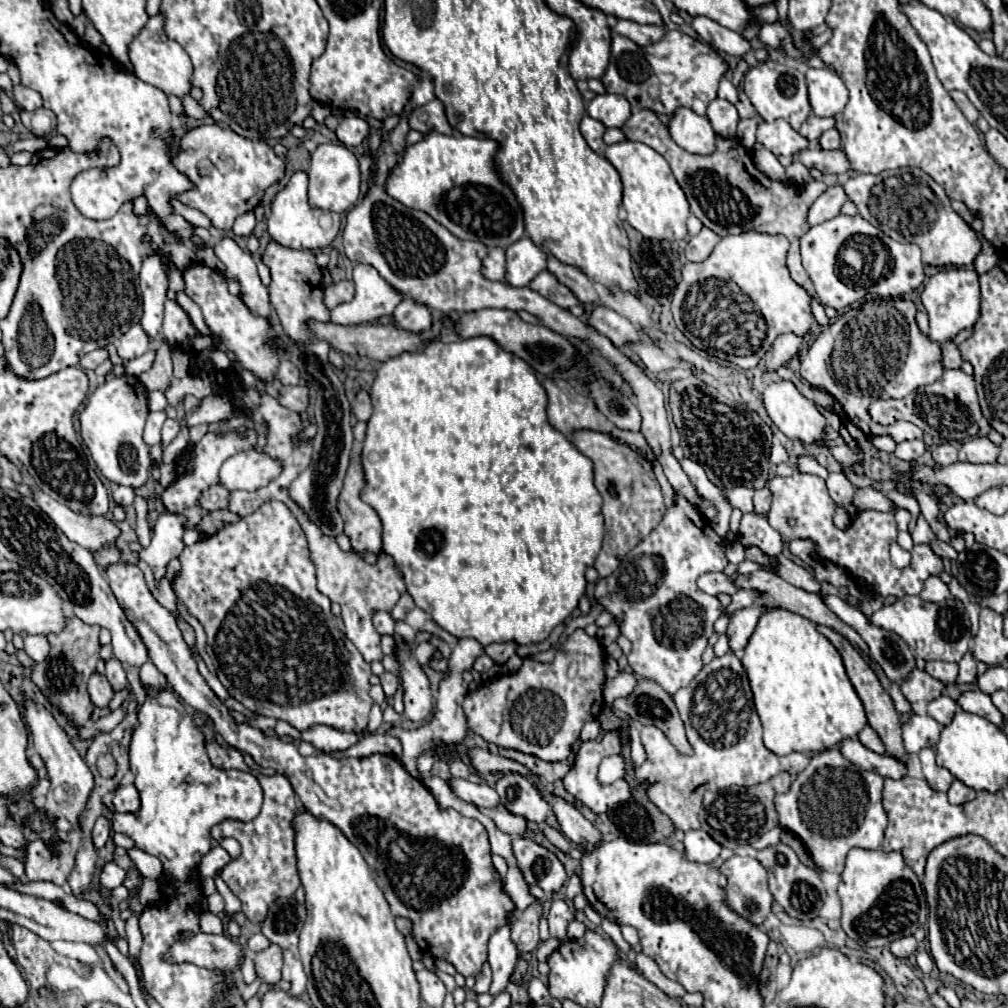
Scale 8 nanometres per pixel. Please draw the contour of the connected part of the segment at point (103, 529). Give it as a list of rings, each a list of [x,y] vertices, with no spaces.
[[[31,487],[33,499],[37,505],[51,517],[51,521],[75,543],[87,547],[87,549],[99,549],[99,547],[113,547],[115,539],[119,535],[119,529],[105,517],[85,517],[79,513],[73,513],[69,507],[57,503],[49,495],[45,495],[39,487]]]

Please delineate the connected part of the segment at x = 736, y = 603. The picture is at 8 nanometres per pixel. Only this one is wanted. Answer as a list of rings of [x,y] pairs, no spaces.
[[[741,589],[741,591],[737,591],[737,593],[733,595],[733,599],[731,599],[729,607],[725,607],[725,611],[723,611],[723,613],[731,615],[731,613],[735,613],[735,611],[743,609],[743,607],[753,607],[755,597],[757,597],[757,593],[755,593],[755,591],[743,591],[743,589]]]

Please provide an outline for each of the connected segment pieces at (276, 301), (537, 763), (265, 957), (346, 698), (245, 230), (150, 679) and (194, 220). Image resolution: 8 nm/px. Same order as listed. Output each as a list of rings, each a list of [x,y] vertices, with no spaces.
[[[269,241],[269,245],[263,251],[263,263],[271,271],[269,295],[271,295],[271,305],[283,327],[283,333],[293,341],[307,341],[311,337],[309,329],[305,327],[307,319],[329,321],[329,309],[323,303],[323,289],[321,289],[323,269],[317,265],[313,251],[293,251],[277,245],[275,241]]]
[[[533,759],[531,771],[533,771],[535,775],[539,775],[543,781],[553,783],[553,781],[565,777],[565,773],[569,771],[569,765],[563,763],[563,761],[559,761],[559,763],[545,763],[545,761],[541,761],[541,759]]]
[[[269,945],[267,949],[263,949],[263,951],[259,951],[255,955],[255,971],[257,971],[257,977],[263,983],[277,985],[281,981],[281,963],[283,963],[281,949],[277,945]]]
[[[269,501],[261,509],[257,509],[253,515],[243,517],[235,523],[229,523],[229,525],[221,527],[211,537],[199,539],[195,545],[183,549],[179,561],[181,561],[181,571],[173,579],[173,591],[175,591],[177,599],[187,607],[187,611],[205,627],[207,655],[211,657],[215,667],[219,667],[217,677],[225,685],[225,689],[229,691],[229,695],[233,699],[237,699],[241,705],[245,705],[249,711],[253,711],[257,715],[283,719],[299,731],[311,727],[313,723],[321,723],[321,725],[329,725],[329,727],[337,727],[337,729],[345,729],[345,731],[363,731],[363,729],[367,729],[369,711],[371,711],[371,705],[373,705],[373,699],[369,697],[371,669],[363,661],[363,657],[355,651],[351,641],[339,631],[339,627],[335,623],[335,617],[329,611],[329,599],[317,591],[317,571],[315,571],[315,565],[311,561],[311,553],[309,553],[309,547],[307,547],[305,533],[301,533],[301,527],[299,527],[297,519],[293,517],[293,513],[283,503]]]
[[[249,211],[237,218],[235,227],[233,227],[233,233],[247,237],[247,235],[253,233],[253,227],[255,227],[255,213]]]
[[[149,660],[140,668],[140,678],[145,684],[150,684],[157,691],[161,690],[157,676],[161,676],[155,665]]]
[[[171,200],[171,204],[176,213],[181,214],[188,222],[195,226],[200,226],[209,229],[211,222],[209,219],[200,211],[193,209],[189,206],[182,204],[179,200]]]

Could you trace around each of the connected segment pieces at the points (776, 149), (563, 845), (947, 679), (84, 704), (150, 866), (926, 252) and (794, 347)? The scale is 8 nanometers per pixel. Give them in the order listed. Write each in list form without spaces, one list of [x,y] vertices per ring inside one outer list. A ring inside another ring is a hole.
[[[777,119],[777,121],[763,121],[757,127],[757,143],[765,145],[765,149],[769,149],[773,155],[785,155],[785,157],[793,157],[795,153],[799,153],[801,149],[805,149],[809,145],[809,141],[805,137],[801,137],[795,129],[791,129],[791,125],[785,119]]]
[[[545,825],[545,837],[557,847],[557,849],[561,849],[563,853],[567,853],[569,855],[569,849],[571,849],[571,843],[557,831],[557,829],[553,829],[553,827],[549,827],[549,825]]]
[[[927,661],[927,673],[945,683],[945,685],[953,685],[957,681],[957,675],[959,675],[959,667],[957,663],[947,663],[947,661]]]
[[[69,617],[61,633],[47,635],[47,641],[51,645],[51,659],[35,663],[31,673],[31,681],[41,689],[49,703],[55,705],[77,729],[81,729],[93,713],[93,703],[87,693],[87,679],[95,673],[95,665],[99,661],[99,629],[101,627],[97,625],[87,625],[77,617]]]
[[[131,849],[129,855],[131,855],[131,859],[135,861],[135,865],[137,865],[137,869],[141,871],[143,877],[155,879],[155,873],[161,873],[161,861],[159,861],[157,857],[147,855],[147,853],[143,853],[141,849]]]
[[[899,167],[881,175],[857,175],[843,185],[847,199],[855,203],[857,213],[885,235],[901,243],[913,243],[923,253],[923,263],[931,267],[971,267],[981,253],[977,233],[951,209],[949,197],[925,171],[917,167]],[[875,195],[875,211],[869,209],[869,197]]]
[[[785,333],[777,337],[773,347],[765,355],[765,367],[771,371],[779,369],[787,361],[791,361],[791,357],[801,349],[801,345],[803,345],[803,337],[797,337],[795,333]]]

